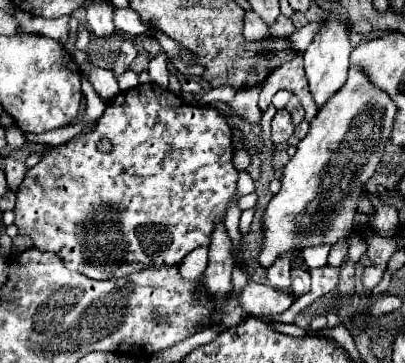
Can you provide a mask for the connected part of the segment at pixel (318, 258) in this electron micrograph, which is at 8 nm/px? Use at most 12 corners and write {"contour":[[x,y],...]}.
{"contour":[[329,245],[313,247],[305,253],[305,263],[313,267],[327,265]]}

